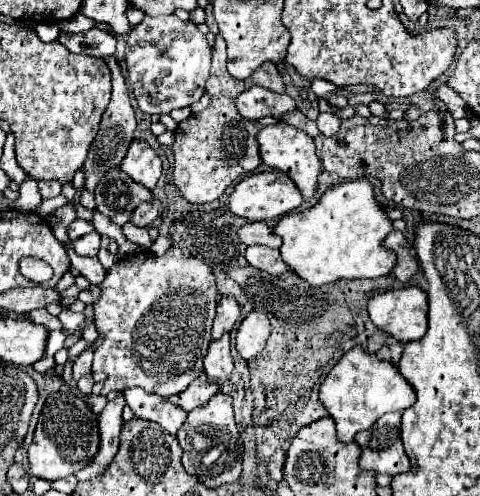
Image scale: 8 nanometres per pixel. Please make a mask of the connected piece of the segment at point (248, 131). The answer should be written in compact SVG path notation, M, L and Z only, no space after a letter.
M217 34L213 46L211 76L205 86L207 94L211 96L211 104L203 112L191 114L175 130L173 182L185 200L193 204L213 202L221 198L231 182L249 176L249 172L253 172L261 164L257 132L267 126L267 118L265 124L245 120L235 106L237 96L251 86L262 86L278 94L285 92L285 82L277 70L277 64L261 64L261 68L257 68L257 72L253 72L249 80L233 78L225 68L225 40L221 38L221 34Z

